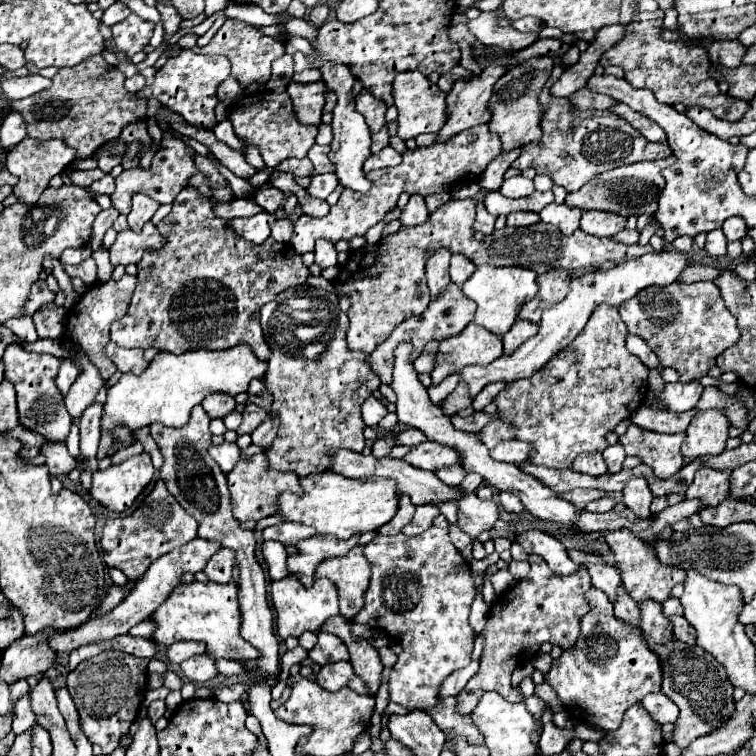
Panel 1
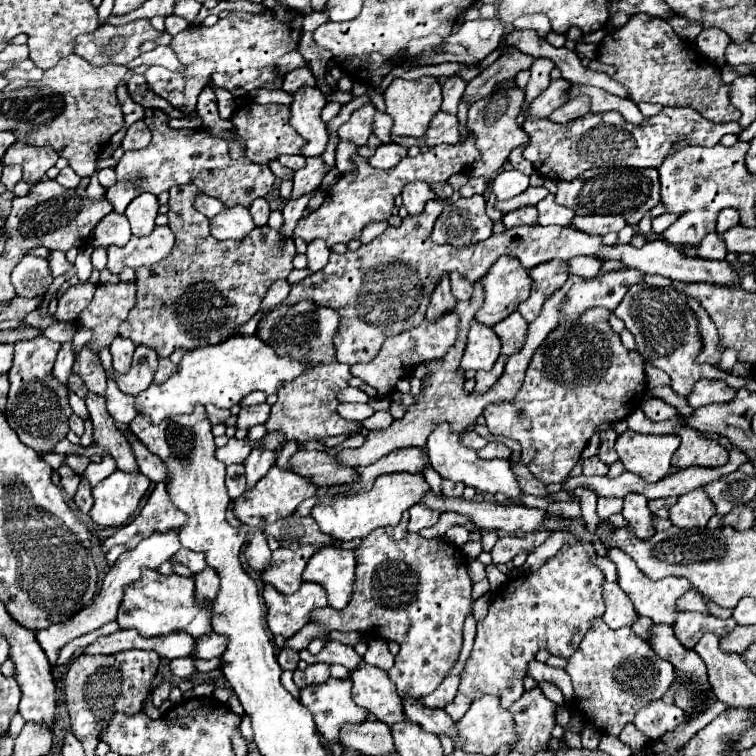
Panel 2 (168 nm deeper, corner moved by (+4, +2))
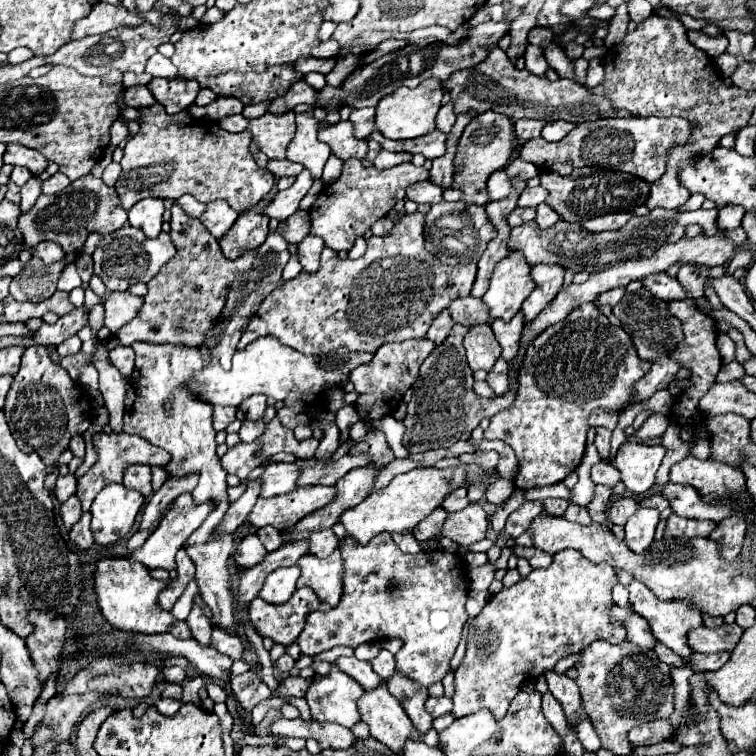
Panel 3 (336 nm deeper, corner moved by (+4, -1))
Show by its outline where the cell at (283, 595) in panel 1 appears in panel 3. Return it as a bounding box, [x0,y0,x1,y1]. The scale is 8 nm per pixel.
[248,588,320,646]

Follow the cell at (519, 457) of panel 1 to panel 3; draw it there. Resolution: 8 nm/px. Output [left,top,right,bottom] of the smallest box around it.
[460,452,498,470]

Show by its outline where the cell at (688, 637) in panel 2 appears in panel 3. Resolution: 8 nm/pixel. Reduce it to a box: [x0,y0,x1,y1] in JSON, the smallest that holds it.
[688,624,742,654]

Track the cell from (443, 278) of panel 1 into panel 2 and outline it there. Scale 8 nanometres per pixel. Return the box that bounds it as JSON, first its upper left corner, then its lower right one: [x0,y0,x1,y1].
[426,273,456,317]

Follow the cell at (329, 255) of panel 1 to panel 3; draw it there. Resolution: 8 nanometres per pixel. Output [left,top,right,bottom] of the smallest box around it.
[298,234,324,272]

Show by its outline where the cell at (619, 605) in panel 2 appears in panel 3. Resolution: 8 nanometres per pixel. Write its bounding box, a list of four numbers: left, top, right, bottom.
[612,606,656,650]

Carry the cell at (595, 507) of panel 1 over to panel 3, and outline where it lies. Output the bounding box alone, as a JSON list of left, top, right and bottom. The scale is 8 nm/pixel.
[608,498,638,526]

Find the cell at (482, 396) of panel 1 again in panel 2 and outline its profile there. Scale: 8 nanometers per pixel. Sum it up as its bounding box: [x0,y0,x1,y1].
[474,355,506,395]

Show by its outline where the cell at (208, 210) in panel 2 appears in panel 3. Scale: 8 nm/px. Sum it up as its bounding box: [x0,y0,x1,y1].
[176,196,204,218]

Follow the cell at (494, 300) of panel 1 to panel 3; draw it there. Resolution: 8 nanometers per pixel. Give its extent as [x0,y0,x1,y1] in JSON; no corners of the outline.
[484,252,534,320]

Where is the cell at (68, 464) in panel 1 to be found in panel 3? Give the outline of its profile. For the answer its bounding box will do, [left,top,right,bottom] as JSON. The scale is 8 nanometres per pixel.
[60,496,82,532]

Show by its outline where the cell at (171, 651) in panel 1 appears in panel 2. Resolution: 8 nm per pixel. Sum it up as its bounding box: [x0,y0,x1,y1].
[192,633,224,659]

